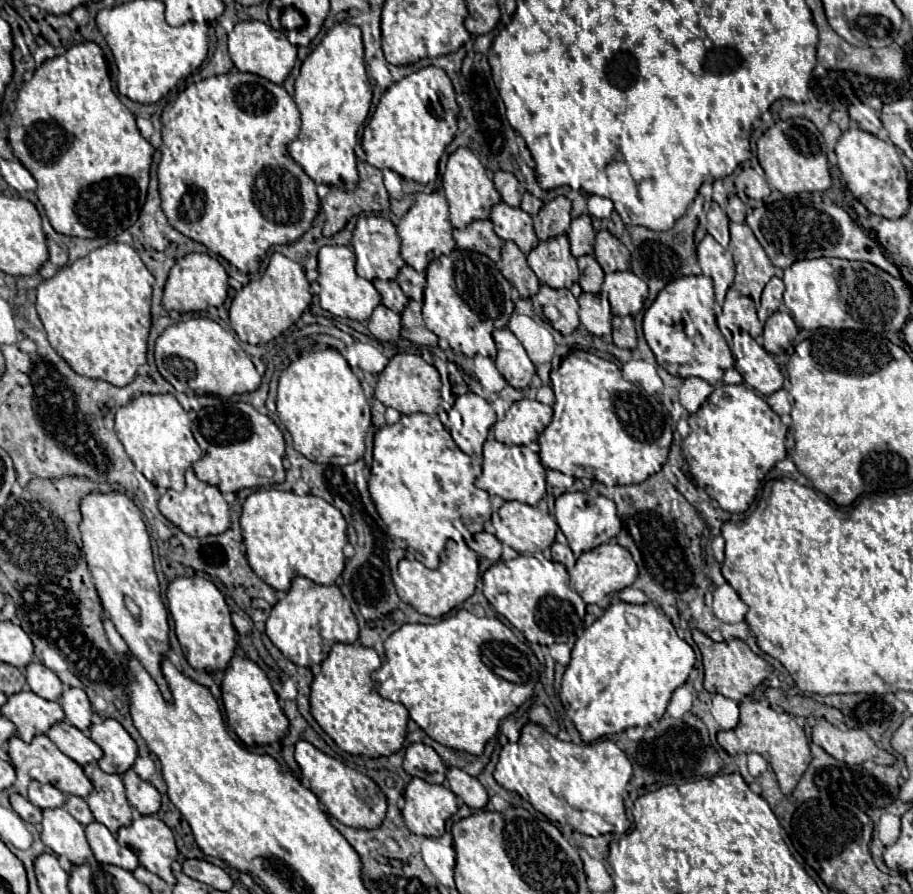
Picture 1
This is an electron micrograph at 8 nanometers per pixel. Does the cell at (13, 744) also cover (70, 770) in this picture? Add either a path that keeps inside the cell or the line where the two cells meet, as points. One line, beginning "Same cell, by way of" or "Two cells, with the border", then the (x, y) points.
Same cell, by way of (49, 760), (63, 773)

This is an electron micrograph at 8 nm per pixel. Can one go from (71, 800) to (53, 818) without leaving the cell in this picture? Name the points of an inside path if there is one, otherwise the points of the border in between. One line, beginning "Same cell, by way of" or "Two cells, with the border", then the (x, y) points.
Two cells, with the border (64, 806), (66, 811), (76, 821), (85, 826)

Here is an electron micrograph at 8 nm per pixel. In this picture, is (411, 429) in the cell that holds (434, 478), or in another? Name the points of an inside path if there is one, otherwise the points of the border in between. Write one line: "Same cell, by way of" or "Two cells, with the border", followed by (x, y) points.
Same cell, by way of (433, 479)

